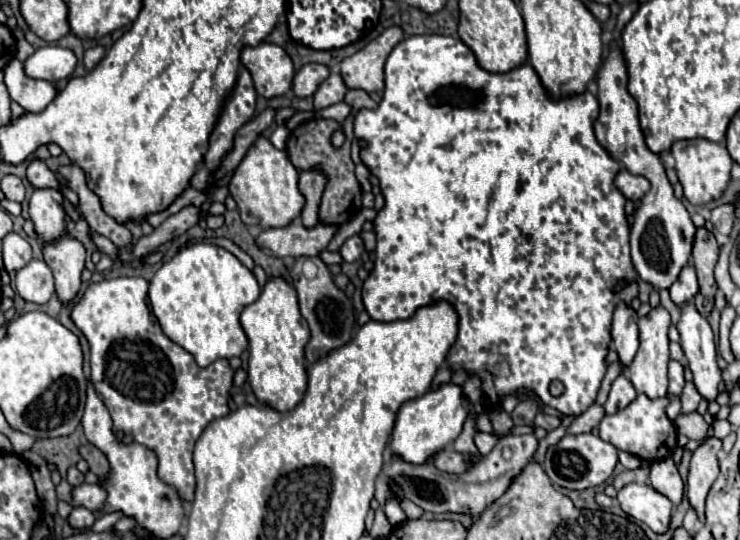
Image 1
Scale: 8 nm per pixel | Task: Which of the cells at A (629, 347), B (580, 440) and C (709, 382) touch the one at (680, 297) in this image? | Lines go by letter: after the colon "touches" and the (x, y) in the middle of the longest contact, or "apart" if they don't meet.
A: apart
B: apart
C: touches (687, 300)

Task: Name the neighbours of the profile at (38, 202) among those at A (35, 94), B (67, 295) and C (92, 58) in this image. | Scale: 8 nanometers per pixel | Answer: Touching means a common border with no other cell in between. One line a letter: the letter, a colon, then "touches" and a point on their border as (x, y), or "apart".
A: apart
B: touches (56, 240)
C: apart

